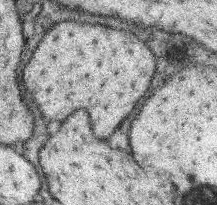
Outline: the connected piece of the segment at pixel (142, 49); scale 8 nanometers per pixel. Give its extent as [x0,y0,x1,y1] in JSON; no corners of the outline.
[23,20,155,140]

